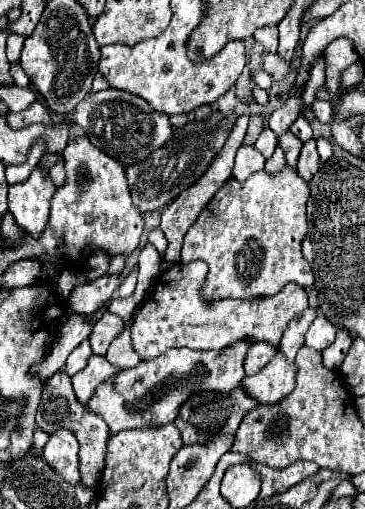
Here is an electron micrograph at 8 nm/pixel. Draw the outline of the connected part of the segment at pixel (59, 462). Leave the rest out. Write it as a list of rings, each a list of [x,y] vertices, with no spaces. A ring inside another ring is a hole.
[[[57,430],[55,434],[51,434],[41,456],[67,484],[79,484],[77,452],[79,444],[75,434],[69,430]]]

